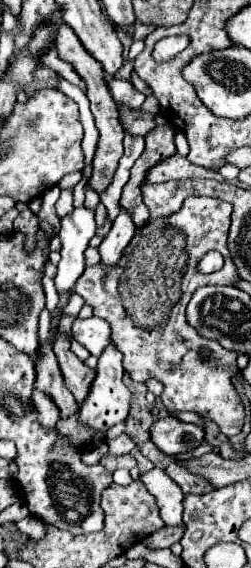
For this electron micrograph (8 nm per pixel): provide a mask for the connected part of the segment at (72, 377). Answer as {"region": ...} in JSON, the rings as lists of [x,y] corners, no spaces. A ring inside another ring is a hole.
{"region":[[[63,338],[55,340],[53,352],[57,356],[65,386],[81,404],[83,398],[87,398],[87,390],[91,390],[91,382],[95,380],[95,370],[87,368],[79,358],[75,358],[75,354],[69,352],[69,342]]]}

